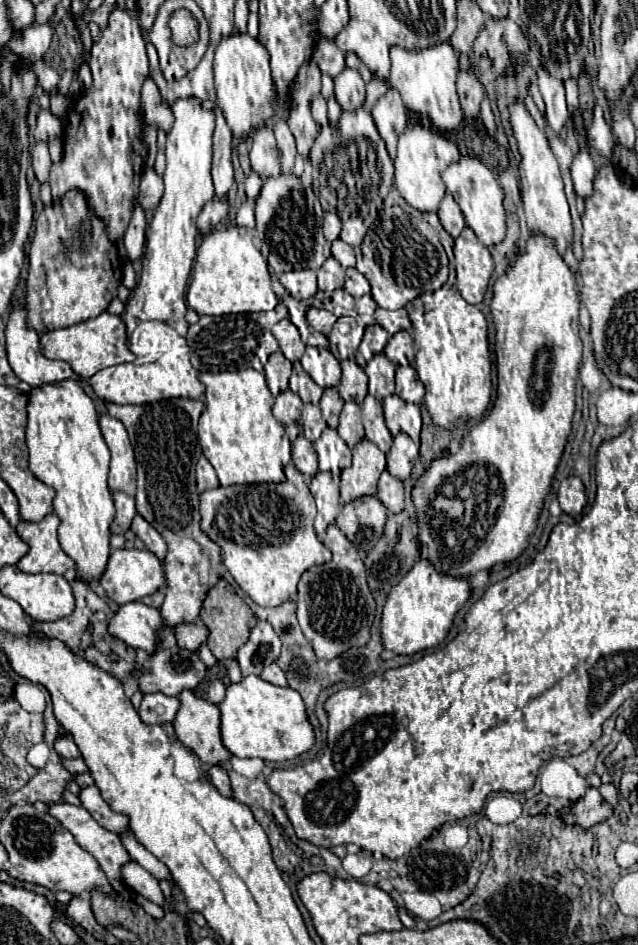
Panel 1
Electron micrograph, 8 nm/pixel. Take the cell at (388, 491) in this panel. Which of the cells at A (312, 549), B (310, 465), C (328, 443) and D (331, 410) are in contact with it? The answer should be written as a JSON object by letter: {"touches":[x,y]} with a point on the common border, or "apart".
{"A":"apart","B":"apart","C":"apart","D":"apart"}

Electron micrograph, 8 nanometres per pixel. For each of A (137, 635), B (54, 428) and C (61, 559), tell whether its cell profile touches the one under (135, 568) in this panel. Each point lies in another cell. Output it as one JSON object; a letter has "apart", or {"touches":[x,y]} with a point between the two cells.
{"A":{"touches":[129,602]},"B":{"touches":[105,566]},"C":"apart"}

